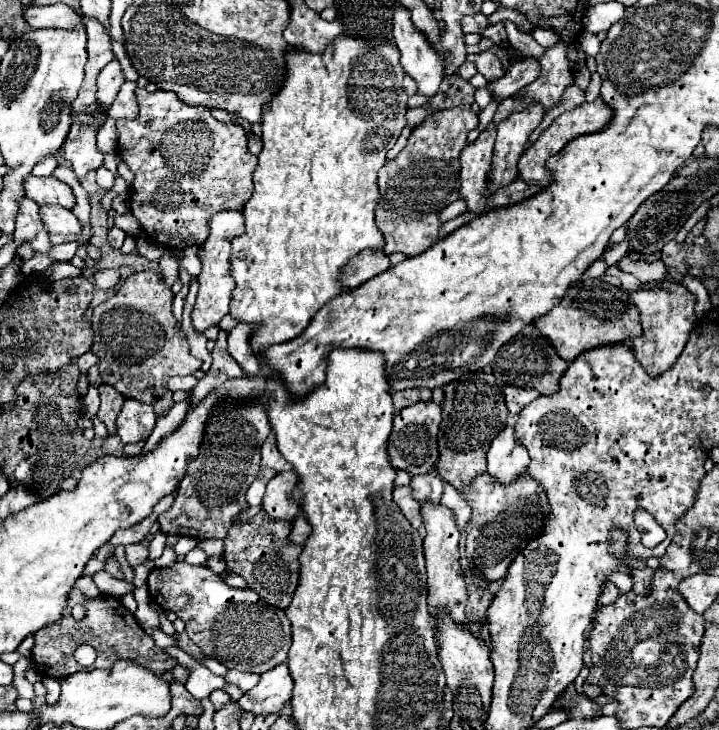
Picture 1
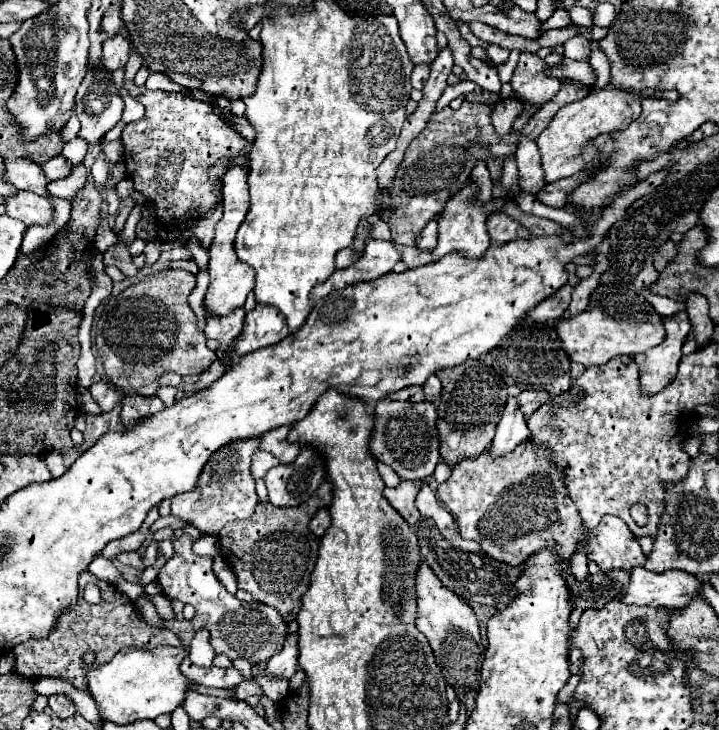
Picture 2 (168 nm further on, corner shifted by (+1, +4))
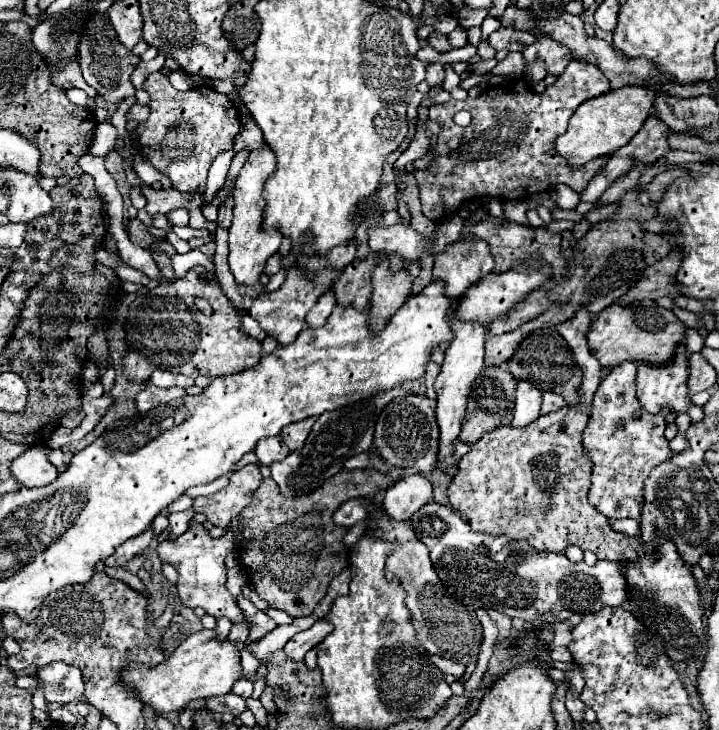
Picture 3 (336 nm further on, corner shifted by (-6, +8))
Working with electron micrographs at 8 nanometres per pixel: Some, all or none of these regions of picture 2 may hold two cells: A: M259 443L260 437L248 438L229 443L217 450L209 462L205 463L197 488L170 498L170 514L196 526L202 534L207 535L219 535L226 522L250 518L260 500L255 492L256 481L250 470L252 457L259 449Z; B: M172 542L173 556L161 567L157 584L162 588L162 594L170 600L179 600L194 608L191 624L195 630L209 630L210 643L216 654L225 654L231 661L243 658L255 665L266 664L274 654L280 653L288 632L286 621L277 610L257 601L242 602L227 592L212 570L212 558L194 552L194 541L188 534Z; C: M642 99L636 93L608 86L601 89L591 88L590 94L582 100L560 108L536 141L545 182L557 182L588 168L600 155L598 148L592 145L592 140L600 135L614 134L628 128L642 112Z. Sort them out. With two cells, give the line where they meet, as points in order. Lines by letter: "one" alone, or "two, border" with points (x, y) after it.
A: one
B: one
C: one

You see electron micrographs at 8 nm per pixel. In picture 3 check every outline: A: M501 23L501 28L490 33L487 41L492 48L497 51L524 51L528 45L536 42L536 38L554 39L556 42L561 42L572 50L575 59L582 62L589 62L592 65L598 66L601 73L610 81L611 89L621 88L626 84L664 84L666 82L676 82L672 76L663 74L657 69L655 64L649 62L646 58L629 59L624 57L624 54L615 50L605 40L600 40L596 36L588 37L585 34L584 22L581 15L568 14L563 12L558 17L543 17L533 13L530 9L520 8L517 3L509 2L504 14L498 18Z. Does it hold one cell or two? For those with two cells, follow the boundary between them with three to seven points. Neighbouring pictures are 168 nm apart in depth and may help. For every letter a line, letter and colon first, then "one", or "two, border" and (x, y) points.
A: two, border (501, 27), (527, 31), (533, 33), (536, 37)

